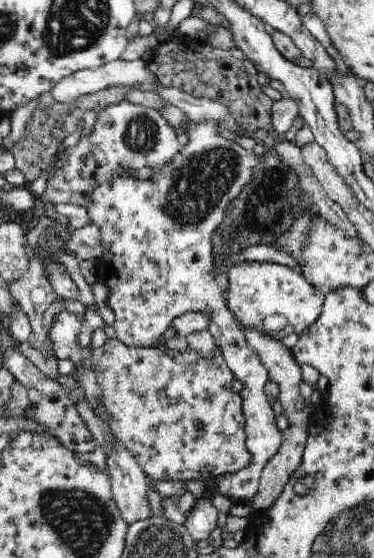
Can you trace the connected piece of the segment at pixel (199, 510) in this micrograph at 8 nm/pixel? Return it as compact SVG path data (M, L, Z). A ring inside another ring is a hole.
M199 499L186 513L184 526L189 530L191 537L196 542L207 540L215 527L220 525L223 517L215 508L211 499Z

